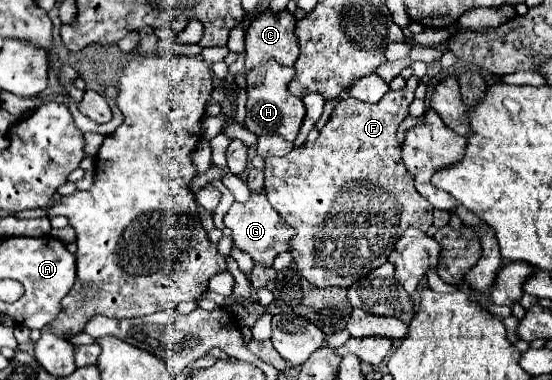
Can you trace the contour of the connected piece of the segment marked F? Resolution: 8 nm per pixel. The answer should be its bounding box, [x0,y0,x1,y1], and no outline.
[264,77,434,287]

